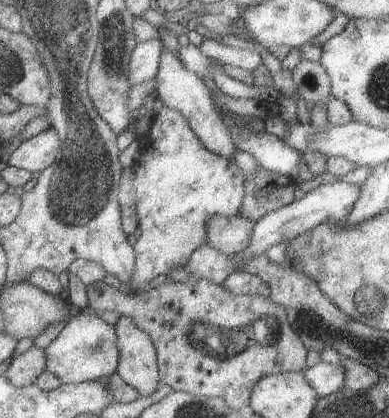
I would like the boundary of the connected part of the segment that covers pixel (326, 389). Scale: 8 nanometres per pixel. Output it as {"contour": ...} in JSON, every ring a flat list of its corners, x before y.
{"contour":[[320,361,314,367,306,367,303,373,319,399,341,391,345,387,345,366,340,362,333,365]]}

